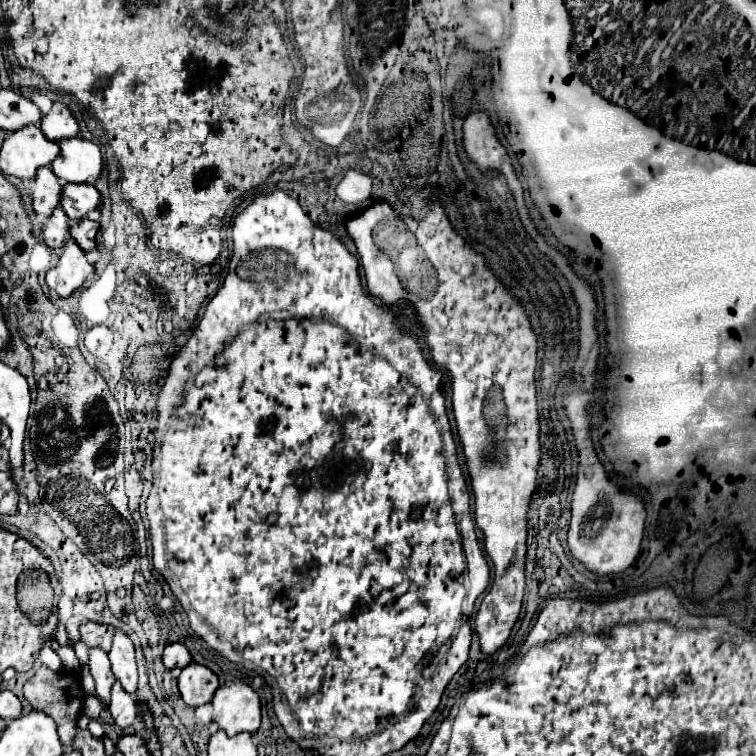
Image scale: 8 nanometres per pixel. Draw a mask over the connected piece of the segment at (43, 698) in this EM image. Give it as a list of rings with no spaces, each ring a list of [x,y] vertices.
[[[41,666],[35,676],[23,686],[23,694],[25,700],[35,708],[35,710],[45,710],[45,714],[49,714],[55,724],[57,724],[57,732],[59,738],[63,742],[63,746],[71,746],[73,738],[77,734],[77,720],[83,712],[83,700],[85,694],[81,690],[81,678],[75,672],[67,672],[67,670],[49,670],[47,666]]]

